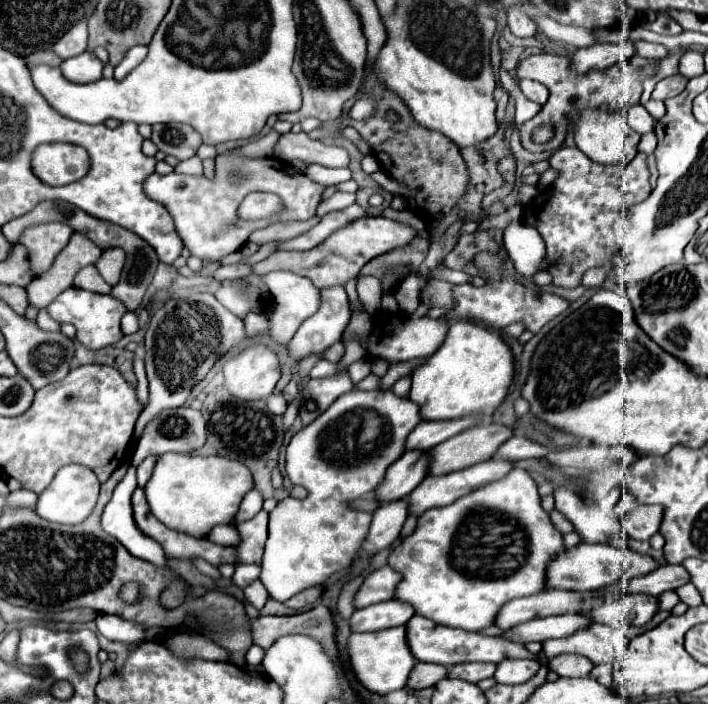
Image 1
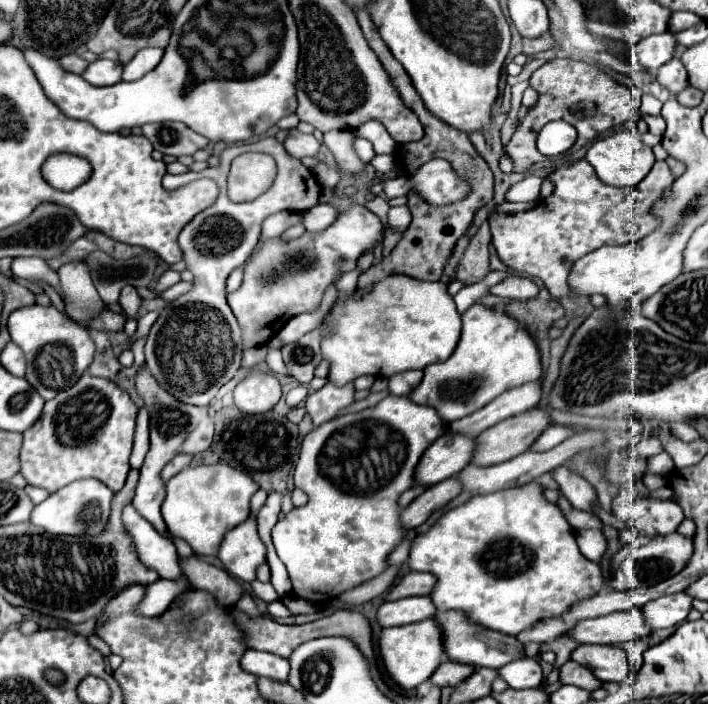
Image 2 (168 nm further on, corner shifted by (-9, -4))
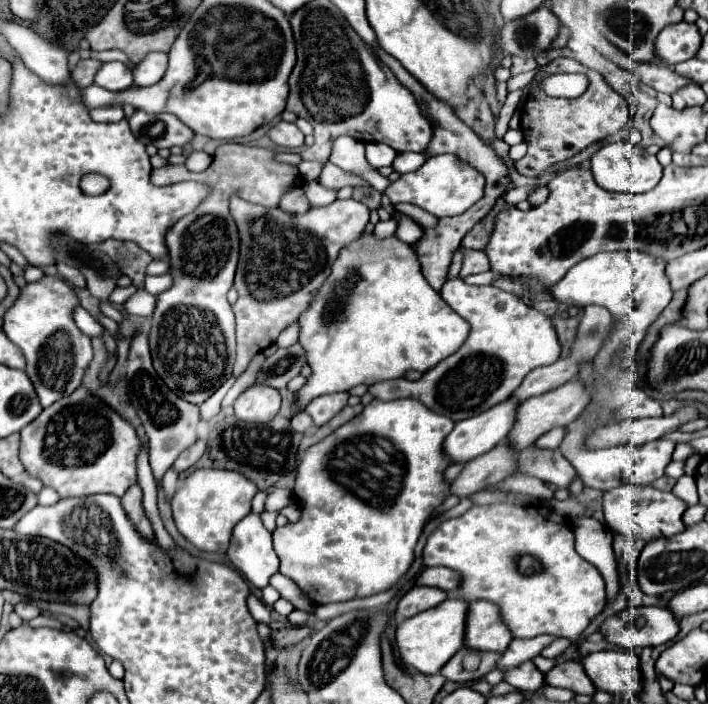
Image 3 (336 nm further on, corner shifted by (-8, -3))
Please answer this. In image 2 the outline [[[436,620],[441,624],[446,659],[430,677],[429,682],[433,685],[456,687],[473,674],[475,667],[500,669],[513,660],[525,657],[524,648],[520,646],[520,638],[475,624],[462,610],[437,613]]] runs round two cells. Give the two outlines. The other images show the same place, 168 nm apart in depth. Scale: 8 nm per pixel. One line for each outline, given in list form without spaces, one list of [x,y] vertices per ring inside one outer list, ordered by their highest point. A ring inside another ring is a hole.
[[[462,610],[437,613],[436,620],[441,624],[446,658],[449,660],[475,667],[500,669],[513,660],[525,657],[524,648],[520,646],[520,638],[475,624]]]
[[[446,658],[434,671],[429,682],[440,687],[456,687],[463,680],[468,679],[474,671],[475,666],[461,664]]]

